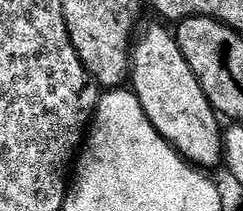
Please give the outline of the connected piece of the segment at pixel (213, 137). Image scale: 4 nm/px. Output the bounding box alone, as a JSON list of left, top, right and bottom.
[130,25,224,172]

